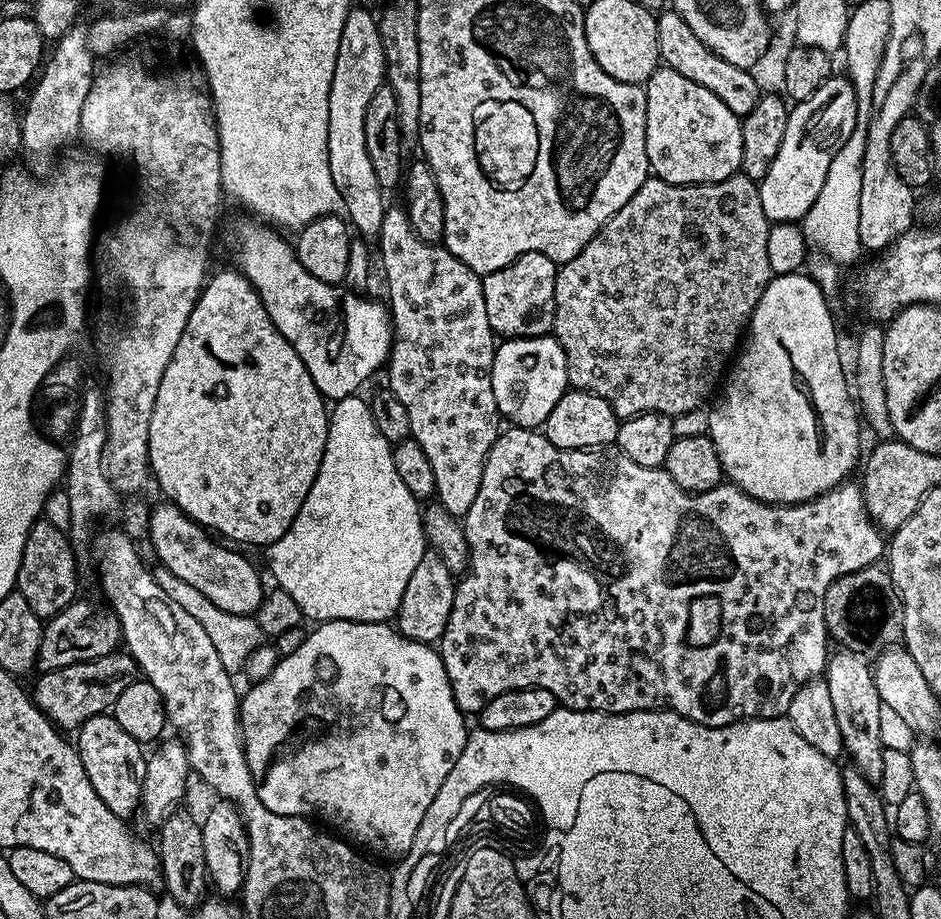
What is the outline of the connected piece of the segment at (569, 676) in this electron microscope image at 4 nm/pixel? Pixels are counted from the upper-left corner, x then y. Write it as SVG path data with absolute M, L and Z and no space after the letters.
M515 426L505 427L496 437L494 446L486 458L486 466L482 470L482 486L478 486L478 498L474 498L474 506L470 506L470 510L462 517L462 525L468 543L468 568L466 573L459 577L454 594L454 606L450 610L450 622L446 622L446 630L438 641L438 651L442 658L442 666L446 666L446 674L450 678L450 690L454 694L454 702L465 714L471 714L471 712L479 714L498 694L506 694L510 690L522 690L523 688L541 688L550 690L550 694L554 694L557 705L573 708L579 712L667 710L711 728L737 724L739 720L765 720L775 716L784 716L794 694L798 694L798 690L806 681L817 679L828 664L830 637L828 624L824 620L826 590L830 590L830 586L838 578L877 563L886 552L885 537L882 535L881 529L877 528L875 522L870 518L864 505L864 489L859 483L852 483L842 483L837 488L831 488L826 494L816 496L801 504L763 504L731 482L721 482L716 488L705 492L687 492L682 490L682 486L678 486L678 482L674 482L674 478L670 478L670 474L664 471L663 467L638 466L638 462L630 462L630 458L626 458L626 454L622 454L619 450L589 450L587 448L566 450L550 443L543 431Z

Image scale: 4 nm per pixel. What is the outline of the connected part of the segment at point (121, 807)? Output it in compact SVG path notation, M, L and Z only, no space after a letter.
M111 714L95 716L84 723L75 733L74 747L82 758L82 766L86 770L86 778L90 778L90 786L94 786L94 794L110 806L116 816L129 818L136 816L140 807L143 779L146 777L146 752L141 744Z

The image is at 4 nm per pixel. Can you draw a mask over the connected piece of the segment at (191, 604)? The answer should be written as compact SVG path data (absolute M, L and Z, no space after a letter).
M162 566L155 569L154 575L166 598L170 598L170 602L178 602L178 606L182 606L182 610L186 610L186 614L191 614L201 624L202 630L206 630L215 652L218 653L218 659L222 661L222 666L226 666L228 672L239 673L245 667L250 654L253 654L265 639L264 631L258 626L255 615L226 614L226 610L218 610L218 606L214 606L214 602L210 602L206 594L194 590L194 586L182 582L178 574L170 574L170 570Z

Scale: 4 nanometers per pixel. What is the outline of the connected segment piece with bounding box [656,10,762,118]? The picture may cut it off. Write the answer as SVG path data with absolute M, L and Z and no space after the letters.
M674 10L661 11L656 16L656 25L658 50L663 67L678 70L682 78L690 78L690 82L706 86L710 94L722 98L722 102L726 102L726 106L730 106L730 110L734 110L734 114L738 117L742 118L750 114L750 110L754 110L754 106L761 98L762 89L749 69L733 66L731 62L726 62L726 58L714 54L714 50L710 50L710 46L706 46L706 42L702 42L702 38L698 38L698 34L690 30L690 26L686 26L686 18L682 18L682 14Z

